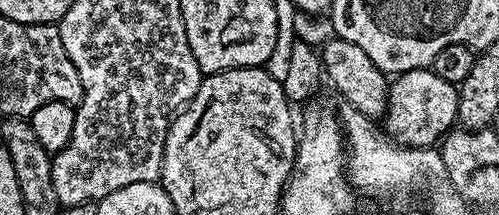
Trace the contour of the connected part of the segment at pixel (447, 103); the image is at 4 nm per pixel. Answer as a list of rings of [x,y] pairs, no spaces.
[[[428,68],[402,71],[390,80],[387,89],[387,110],[381,118],[381,127],[386,137],[402,147],[434,148],[456,126],[459,118],[459,89],[456,84],[437,77],[437,73]]]

